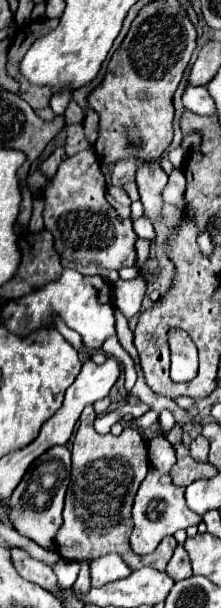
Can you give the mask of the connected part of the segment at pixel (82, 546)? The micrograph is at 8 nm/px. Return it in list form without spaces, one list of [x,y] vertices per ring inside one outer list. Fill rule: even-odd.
[[[89,404],[83,410],[77,432],[73,436],[71,484],[65,496],[63,526],[57,534],[57,550],[65,560],[95,558],[95,554],[115,552],[123,558],[123,562],[131,570],[153,566],[155,570],[165,572],[165,566],[177,546],[173,536],[167,536],[162,540],[159,548],[149,556],[139,556],[129,548],[129,534],[133,528],[133,518],[131,518],[133,498],[149,470],[147,446],[141,434],[137,432],[137,428],[131,426],[127,426],[121,436],[97,434],[93,428],[93,418],[95,418],[93,406]]]

